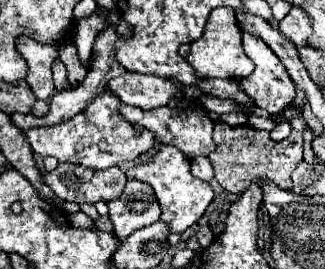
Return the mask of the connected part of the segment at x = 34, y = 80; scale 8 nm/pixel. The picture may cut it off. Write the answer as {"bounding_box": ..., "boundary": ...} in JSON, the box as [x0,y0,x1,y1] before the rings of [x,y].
{"bounding_box":[16,36,58,100],"boundary":[[[18,36],[16,40],[18,52],[26,58],[30,70],[28,70],[28,86],[40,100],[48,100],[54,94],[54,82],[52,82],[52,66],[58,58],[58,46],[54,44],[42,44],[36,42],[30,36]]]}

